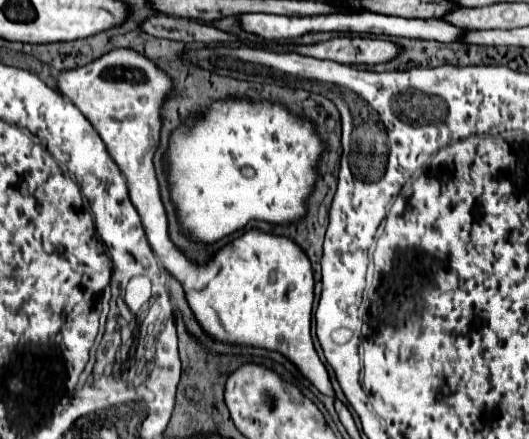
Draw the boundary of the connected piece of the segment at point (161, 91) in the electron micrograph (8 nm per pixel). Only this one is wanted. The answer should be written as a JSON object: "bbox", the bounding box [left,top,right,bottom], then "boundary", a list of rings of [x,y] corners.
{"bbox":[56,49,334,397],"boundary":[[[114,49],[86,67],[60,71],[56,75],[56,85],[62,95],[80,107],[84,117],[106,143],[108,153],[128,181],[130,201],[142,219],[152,251],[160,259],[164,271],[182,283],[186,301],[206,335],[226,345],[248,345],[278,351],[294,363],[294,367],[322,395],[334,397],[330,377],[314,351],[310,335],[310,313],[314,303],[310,261],[294,241],[260,231],[248,231],[222,247],[218,255],[208,265],[200,265],[200,269],[190,265],[172,245],[152,165],[152,155],[158,147],[160,135],[160,105],[172,89],[168,75],[132,49]]]}

